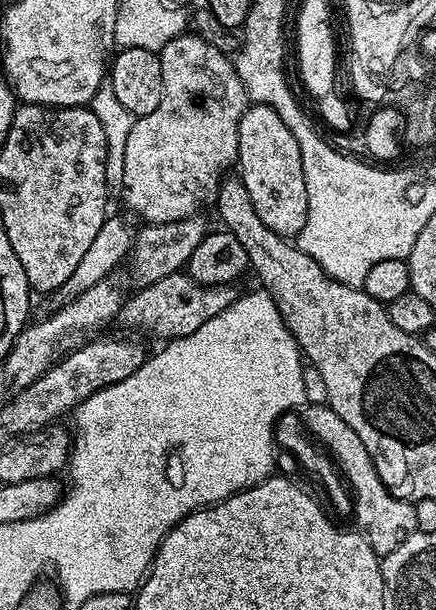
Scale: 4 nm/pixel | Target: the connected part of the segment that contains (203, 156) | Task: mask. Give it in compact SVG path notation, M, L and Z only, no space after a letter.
M184 33L165 44L157 54L163 78L161 105L157 105L153 113L138 116L133 129L129 129L121 180L123 199L128 209L140 215L144 219L142 222L147 225L187 219L190 215L202 212L202 207L214 200L219 194L221 180L230 172L227 170L236 166L239 126L249 106L247 90L239 80L236 64L227 53L215 47L210 38Z

